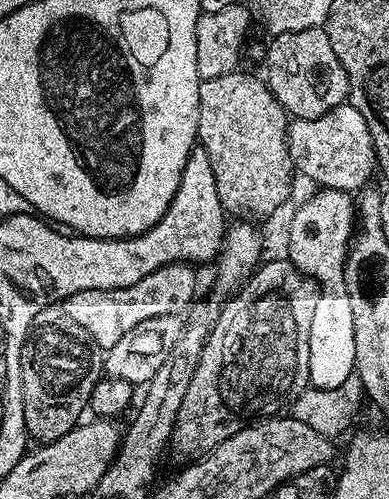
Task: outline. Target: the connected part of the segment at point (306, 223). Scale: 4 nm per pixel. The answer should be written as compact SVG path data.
M320 188L294 214L290 224L288 261L320 286L344 283L344 263L358 221L353 197L337 188Z

